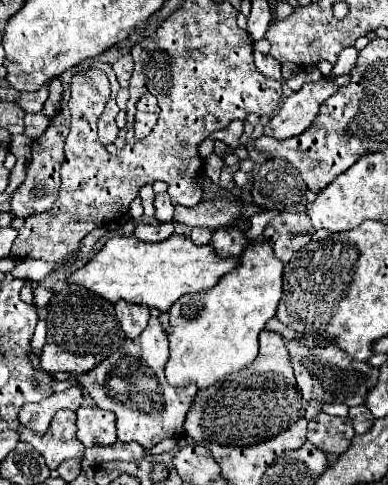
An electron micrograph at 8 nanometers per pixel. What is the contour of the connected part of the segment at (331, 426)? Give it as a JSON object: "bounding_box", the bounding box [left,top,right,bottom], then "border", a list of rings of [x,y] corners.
{"bounding_box":[308,413,354,455],"border":[[[318,413],[308,421],[308,441],[320,447],[324,453],[341,455],[349,448],[353,437],[354,429],[348,417]]]}

